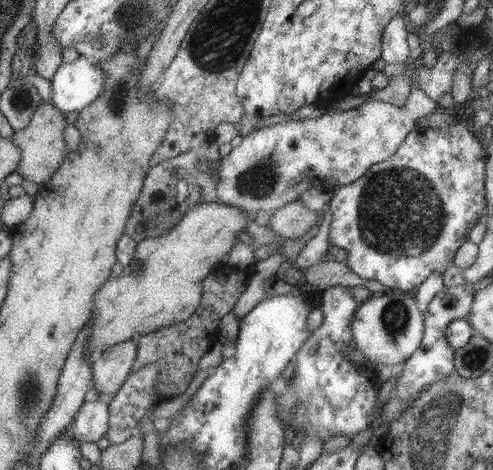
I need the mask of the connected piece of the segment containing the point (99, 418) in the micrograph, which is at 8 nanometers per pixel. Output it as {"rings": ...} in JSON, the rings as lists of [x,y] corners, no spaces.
{"rings":[[[106,400],[84,402],[74,421],[67,427],[81,443],[94,443],[106,435],[109,428],[109,411]]]}

